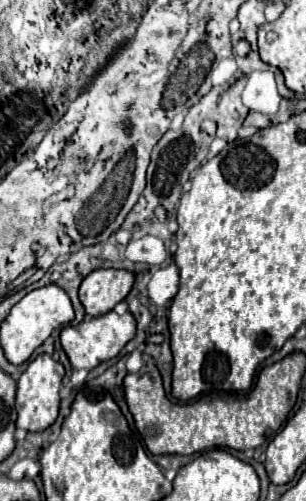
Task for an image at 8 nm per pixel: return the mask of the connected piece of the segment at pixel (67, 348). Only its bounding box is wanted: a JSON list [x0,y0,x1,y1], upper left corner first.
[59,311,135,371]

